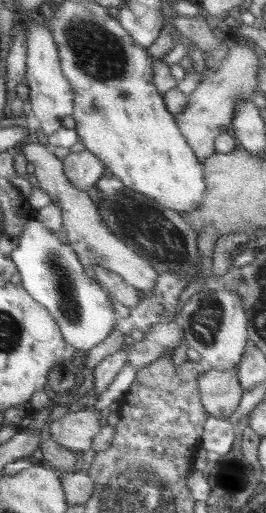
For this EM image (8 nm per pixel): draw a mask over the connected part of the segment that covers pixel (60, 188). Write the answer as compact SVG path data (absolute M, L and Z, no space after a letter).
M24 143L19 146L20 153L35 166L33 179L37 189L43 189L51 198L53 203L57 203L63 211L62 227L65 228L65 239L80 257L83 266L90 269L93 265L105 267L120 275L130 286L149 293L155 282L158 273L151 267L151 264L137 253L131 251L125 242L117 238L109 227L103 222L97 203L92 191L84 192L75 188L64 175L64 164L55 156L54 152L47 150L47 146L41 143Z

